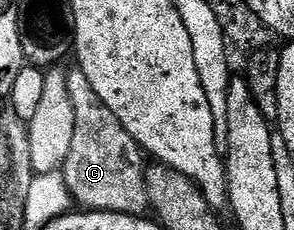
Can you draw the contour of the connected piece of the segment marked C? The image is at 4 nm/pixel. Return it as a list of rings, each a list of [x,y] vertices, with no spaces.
[[[72,71],[67,76],[77,123],[74,126],[73,147],[62,172],[75,204],[98,213],[147,214],[150,206],[145,177],[146,157],[140,144],[130,136],[126,127],[122,127],[114,111],[98,99],[84,73]]]

